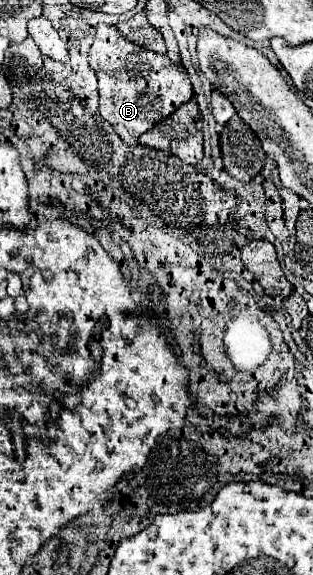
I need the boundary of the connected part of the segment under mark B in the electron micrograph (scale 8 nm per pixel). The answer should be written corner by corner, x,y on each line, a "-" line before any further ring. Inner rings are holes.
131,20
115,26
99,24
87,60
99,80
101,116
129,146
135,146
141,134
149,132
159,120
165,120
175,108
193,96
193,88
183,66
175,66
165,52
143,48
143,44
135,44
135,40
131,40

